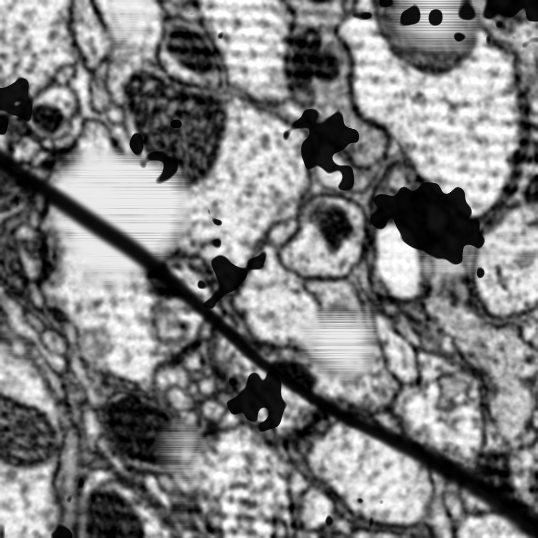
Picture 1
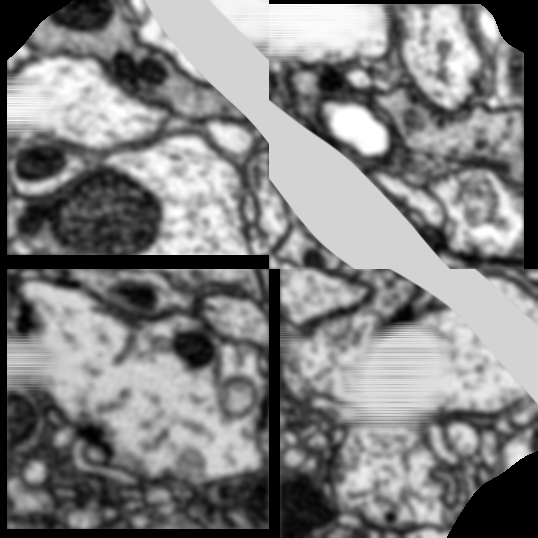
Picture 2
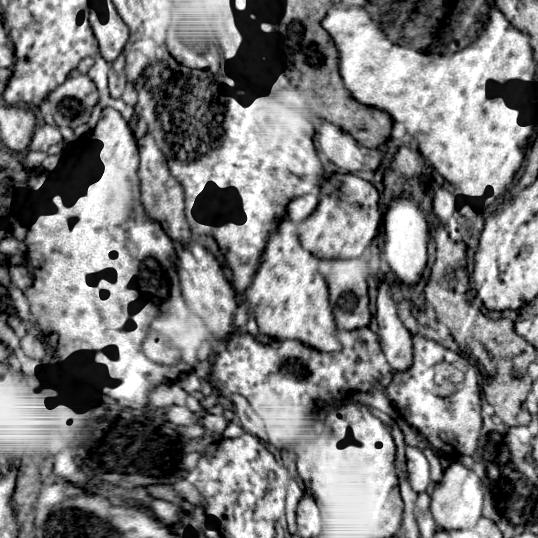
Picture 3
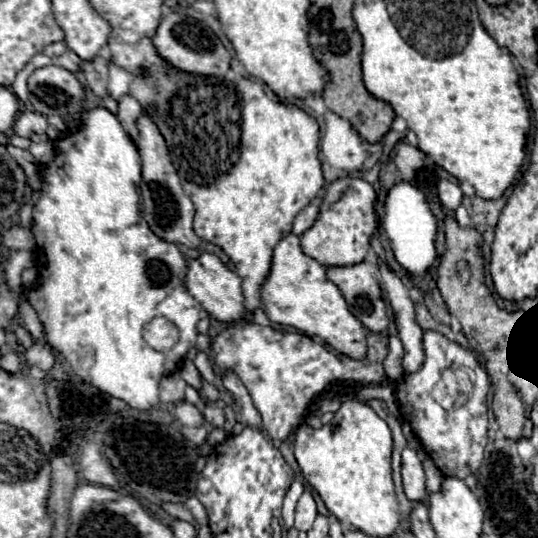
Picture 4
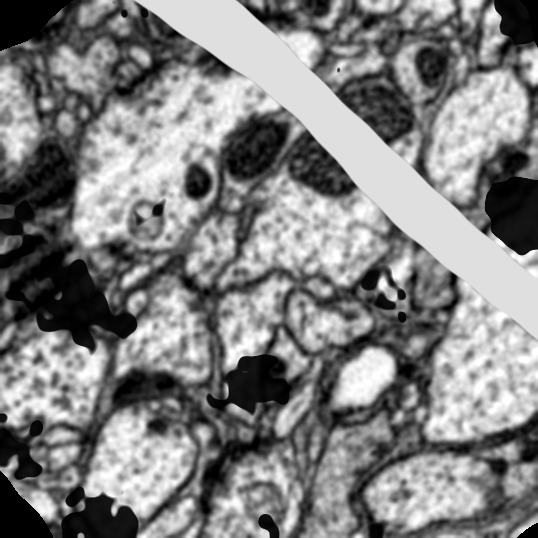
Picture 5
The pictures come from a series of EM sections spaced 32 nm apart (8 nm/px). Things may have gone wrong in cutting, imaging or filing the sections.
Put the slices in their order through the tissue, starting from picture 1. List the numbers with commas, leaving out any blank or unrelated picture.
1, 3, 2, 4, 5

